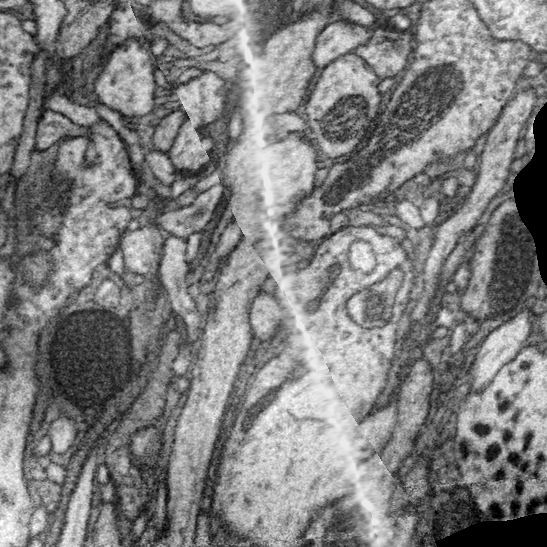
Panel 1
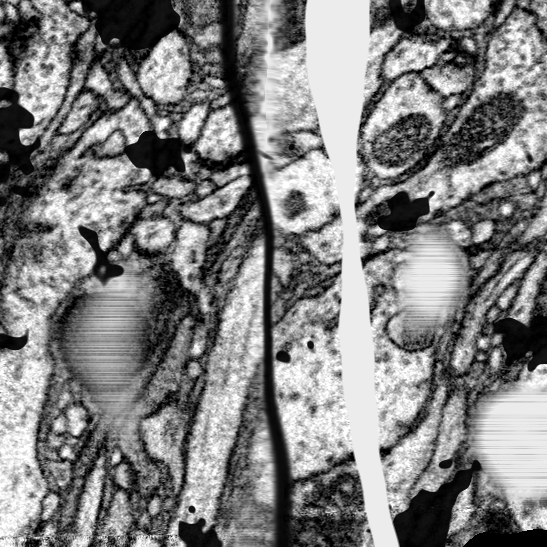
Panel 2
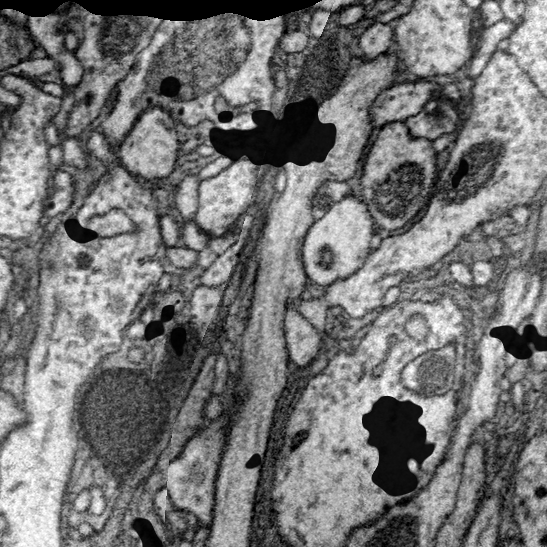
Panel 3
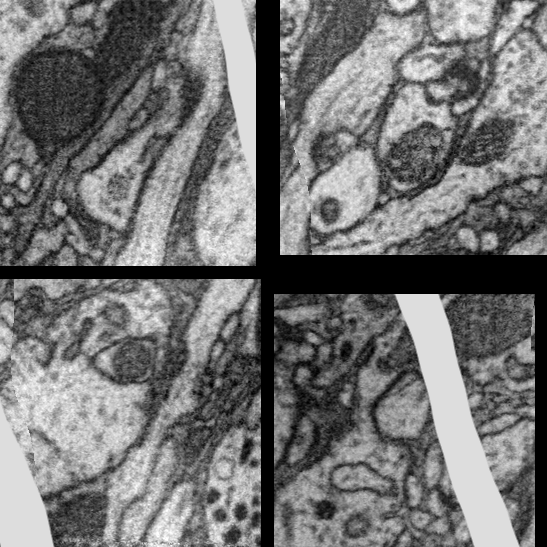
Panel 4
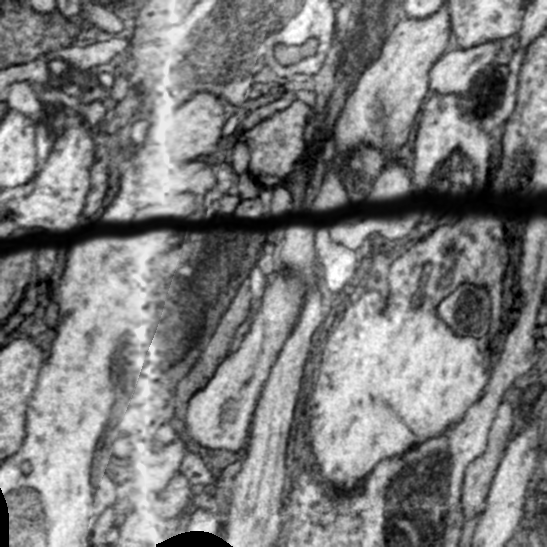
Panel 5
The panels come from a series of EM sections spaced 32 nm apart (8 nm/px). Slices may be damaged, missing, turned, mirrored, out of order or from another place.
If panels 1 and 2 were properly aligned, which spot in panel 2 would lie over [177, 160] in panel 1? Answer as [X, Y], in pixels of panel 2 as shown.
[202, 149]

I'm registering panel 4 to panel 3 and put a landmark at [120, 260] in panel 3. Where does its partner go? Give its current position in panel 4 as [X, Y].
[363, 513]

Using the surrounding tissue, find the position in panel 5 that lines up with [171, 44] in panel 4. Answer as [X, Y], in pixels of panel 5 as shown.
[265, 257]

